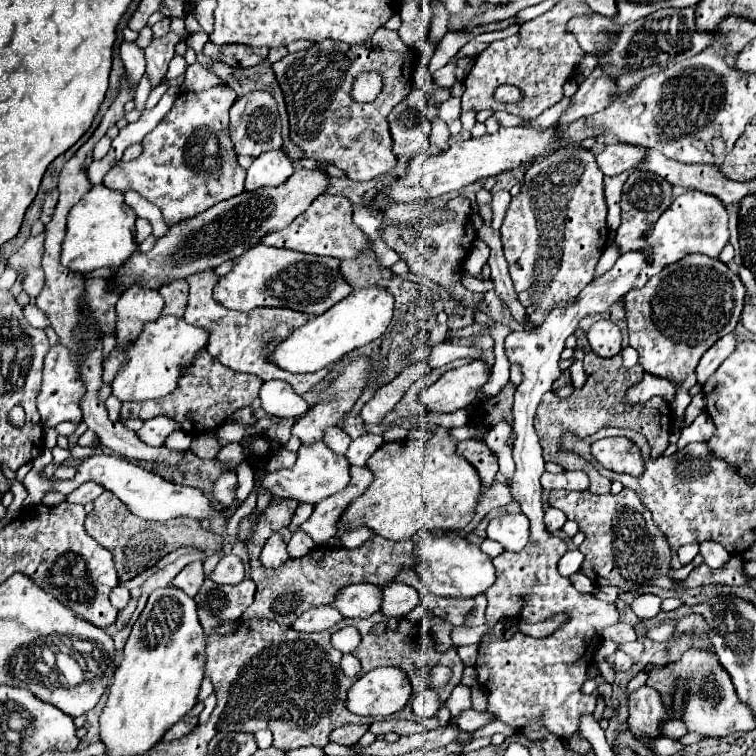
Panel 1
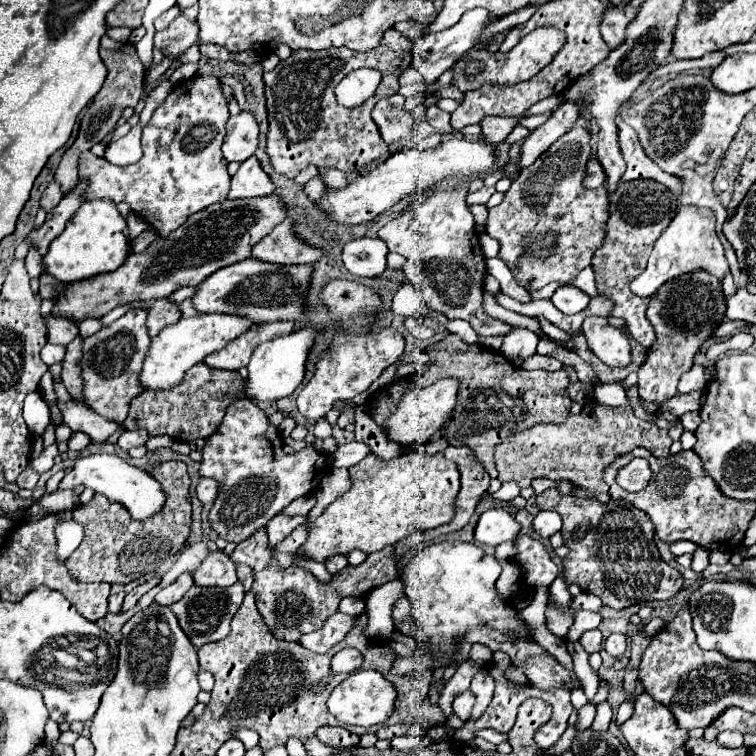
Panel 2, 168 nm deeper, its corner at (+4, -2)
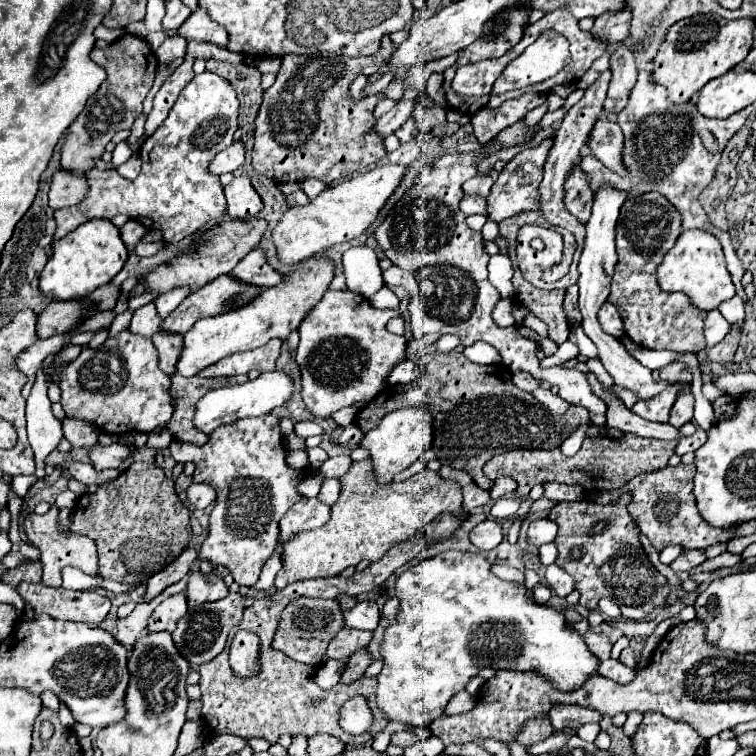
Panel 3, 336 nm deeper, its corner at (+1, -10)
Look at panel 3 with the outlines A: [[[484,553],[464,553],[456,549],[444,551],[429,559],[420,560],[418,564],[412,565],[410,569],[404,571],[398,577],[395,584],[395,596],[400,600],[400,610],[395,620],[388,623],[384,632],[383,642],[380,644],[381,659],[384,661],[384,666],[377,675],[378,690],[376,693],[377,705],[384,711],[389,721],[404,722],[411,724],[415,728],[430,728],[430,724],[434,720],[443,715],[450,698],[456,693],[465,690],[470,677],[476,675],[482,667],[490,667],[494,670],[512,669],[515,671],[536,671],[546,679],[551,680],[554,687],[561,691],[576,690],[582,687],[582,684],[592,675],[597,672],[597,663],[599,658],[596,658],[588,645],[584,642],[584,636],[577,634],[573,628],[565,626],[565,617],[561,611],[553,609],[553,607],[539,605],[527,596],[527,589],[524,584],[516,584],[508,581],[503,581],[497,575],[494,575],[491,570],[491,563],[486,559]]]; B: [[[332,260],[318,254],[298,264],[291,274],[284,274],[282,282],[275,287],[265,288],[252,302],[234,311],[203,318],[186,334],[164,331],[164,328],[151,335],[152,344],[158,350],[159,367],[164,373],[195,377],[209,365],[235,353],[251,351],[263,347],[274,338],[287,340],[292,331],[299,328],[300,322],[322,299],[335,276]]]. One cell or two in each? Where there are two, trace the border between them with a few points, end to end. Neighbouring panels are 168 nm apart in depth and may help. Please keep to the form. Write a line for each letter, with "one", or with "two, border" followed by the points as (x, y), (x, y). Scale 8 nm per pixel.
A: one
B: two, border (184, 335), (181, 340), (179, 355), (175, 362), (175, 373)

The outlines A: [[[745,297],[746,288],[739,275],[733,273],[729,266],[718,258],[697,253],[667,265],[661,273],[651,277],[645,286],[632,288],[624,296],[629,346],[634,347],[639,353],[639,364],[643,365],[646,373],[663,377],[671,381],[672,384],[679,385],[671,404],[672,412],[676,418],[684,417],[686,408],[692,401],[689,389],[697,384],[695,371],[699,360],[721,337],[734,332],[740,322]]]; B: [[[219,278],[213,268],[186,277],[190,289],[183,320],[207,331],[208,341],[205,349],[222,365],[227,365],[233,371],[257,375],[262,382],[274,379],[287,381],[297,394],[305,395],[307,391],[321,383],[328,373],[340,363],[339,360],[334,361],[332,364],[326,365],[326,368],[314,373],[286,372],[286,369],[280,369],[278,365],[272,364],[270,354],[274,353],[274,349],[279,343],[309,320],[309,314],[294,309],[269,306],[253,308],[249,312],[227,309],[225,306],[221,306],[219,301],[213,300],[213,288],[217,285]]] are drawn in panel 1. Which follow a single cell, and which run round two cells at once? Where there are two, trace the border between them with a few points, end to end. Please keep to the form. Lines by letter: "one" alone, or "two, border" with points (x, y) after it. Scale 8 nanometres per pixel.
A: one
B: one

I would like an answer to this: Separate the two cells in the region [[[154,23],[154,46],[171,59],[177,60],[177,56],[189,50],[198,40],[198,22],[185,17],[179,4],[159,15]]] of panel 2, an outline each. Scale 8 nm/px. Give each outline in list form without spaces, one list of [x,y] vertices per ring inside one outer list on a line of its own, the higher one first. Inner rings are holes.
[[[179,4],[173,5],[171,9],[165,11],[163,14],[159,15],[157,19],[155,19],[154,27],[156,31],[161,31],[166,29],[169,26],[169,23],[172,23],[174,19],[182,13],[181,8],[179,8]]]
[[[181,13],[166,29],[156,31],[154,46],[163,54],[171,56],[171,59],[177,60],[177,56],[196,43],[199,31],[198,22],[191,21]]]

